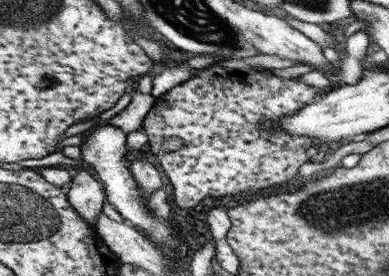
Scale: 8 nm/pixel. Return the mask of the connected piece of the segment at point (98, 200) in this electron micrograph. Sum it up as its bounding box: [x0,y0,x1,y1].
[65,171,105,229]

